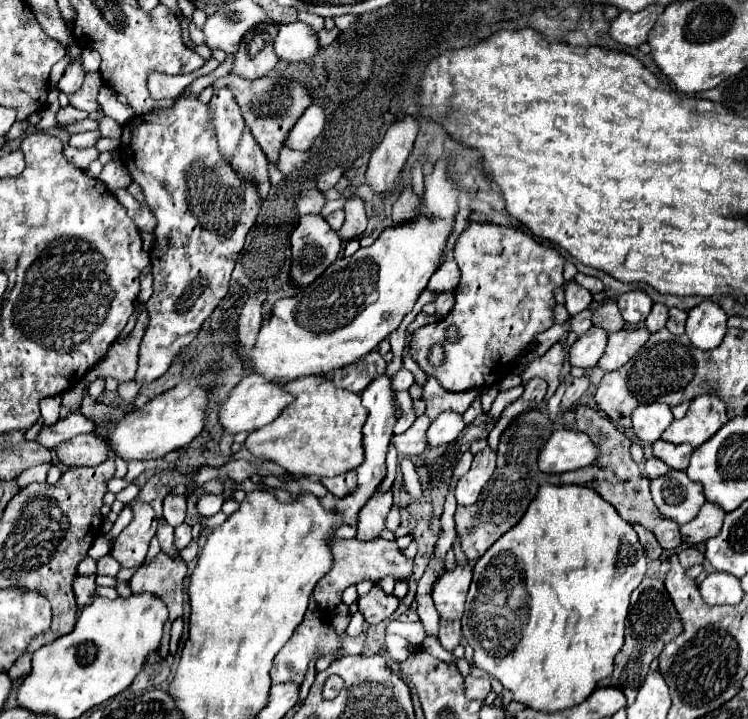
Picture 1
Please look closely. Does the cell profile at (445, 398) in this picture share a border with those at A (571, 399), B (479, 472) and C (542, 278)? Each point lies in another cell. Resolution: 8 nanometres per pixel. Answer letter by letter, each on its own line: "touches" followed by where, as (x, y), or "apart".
A: apart
B: apart
C: touches (451, 390)

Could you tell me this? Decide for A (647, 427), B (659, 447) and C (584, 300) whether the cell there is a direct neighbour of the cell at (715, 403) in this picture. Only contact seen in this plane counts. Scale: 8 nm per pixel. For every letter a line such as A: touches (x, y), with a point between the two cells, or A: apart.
A: touches (666, 428)
B: touches (677, 444)
C: apart

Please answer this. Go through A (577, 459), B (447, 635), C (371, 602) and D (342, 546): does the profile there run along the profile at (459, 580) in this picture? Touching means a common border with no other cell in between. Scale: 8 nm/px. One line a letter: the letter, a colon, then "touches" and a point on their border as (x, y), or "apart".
A: apart
B: touches (449, 621)
C: apart
D: apart

